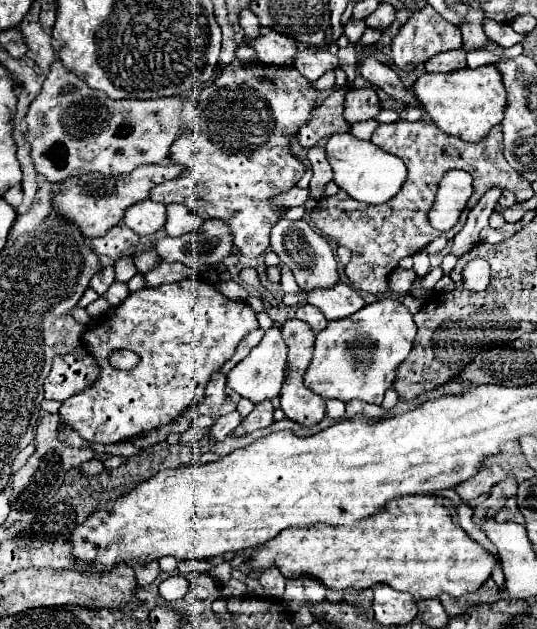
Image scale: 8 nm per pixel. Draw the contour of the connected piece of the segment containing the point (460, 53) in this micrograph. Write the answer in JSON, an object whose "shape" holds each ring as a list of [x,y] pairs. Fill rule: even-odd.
{"shape":[[[447,50],[443,54],[435,54],[425,62],[427,72],[451,72],[457,68],[465,68],[465,50]]]}

